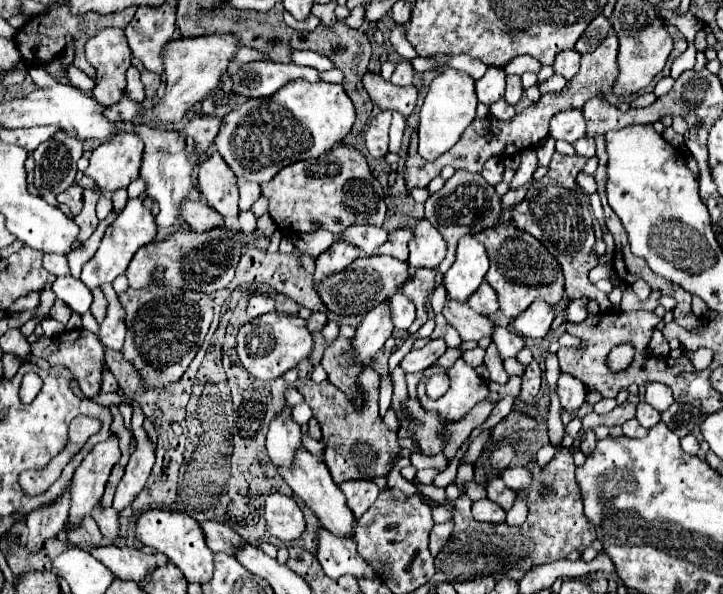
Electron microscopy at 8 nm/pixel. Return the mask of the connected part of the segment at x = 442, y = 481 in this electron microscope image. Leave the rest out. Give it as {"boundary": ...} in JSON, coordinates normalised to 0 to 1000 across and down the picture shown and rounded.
{"boundary":[[[639,749],[635,754],[629,769],[622,776],[620,786],[603,801],[599,810],[599,816],[617,822],[620,815],[624,815],[629,810],[633,785],[642,768],[642,763],[646,759],[646,754],[647,753],[645,749]]]}

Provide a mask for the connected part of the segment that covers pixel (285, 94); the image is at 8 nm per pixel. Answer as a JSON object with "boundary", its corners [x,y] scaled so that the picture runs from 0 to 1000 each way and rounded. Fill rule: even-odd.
{"boundary":[[[407,135],[401,141],[393,141],[393,148],[387,148],[376,162],[343,168],[329,182],[324,182],[318,192],[313,192],[307,199],[307,215],[296,232],[296,246],[302,249],[302,256],[315,273],[315,279],[324,286],[326,296],[340,296],[343,303],[362,310],[376,303],[393,279],[412,269],[437,266],[454,249],[459,249],[484,222],[490,199],[492,199],[490,175],[487,168],[481,168],[481,158],[476,155],[473,141],[451,141],[451,138],[429,141],[420,135]]]}

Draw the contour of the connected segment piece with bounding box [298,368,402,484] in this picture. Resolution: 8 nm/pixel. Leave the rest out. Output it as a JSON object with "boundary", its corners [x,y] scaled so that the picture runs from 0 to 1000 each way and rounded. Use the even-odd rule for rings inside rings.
{"boundary":[[[506,620],[498,630],[498,653],[509,663],[509,687],[503,687],[503,694],[492,694],[492,687],[481,680],[481,667],[476,667],[476,660],[454,640],[443,646],[432,640],[412,646],[412,660],[429,680],[434,704],[443,710],[448,734],[448,778],[465,815],[479,808],[517,808],[523,801],[537,801],[542,791],[542,774],[556,758],[548,727],[542,727],[523,697],[523,643],[526,636],[515,620]]]}

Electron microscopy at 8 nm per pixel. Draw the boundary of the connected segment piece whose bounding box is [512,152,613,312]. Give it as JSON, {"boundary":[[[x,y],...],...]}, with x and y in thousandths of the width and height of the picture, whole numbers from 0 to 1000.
{"boundary":[[[766,256],[758,293],[752,296],[752,313],[736,313],[730,320],[725,340],[711,347],[708,370],[719,387],[733,391],[741,404],[747,404],[758,418],[758,424],[763,424],[763,431],[769,431],[769,438],[780,455],[780,468],[783,468],[780,485],[788,505],[797,505],[811,495],[827,510],[830,525],[845,525],[848,515],[840,497],[822,485],[813,471],[813,458],[822,448],[827,448],[830,438],[822,424],[816,337],[813,327],[797,306],[797,296],[811,273],[813,266],[808,263],[777,263],[775,256]]]}

